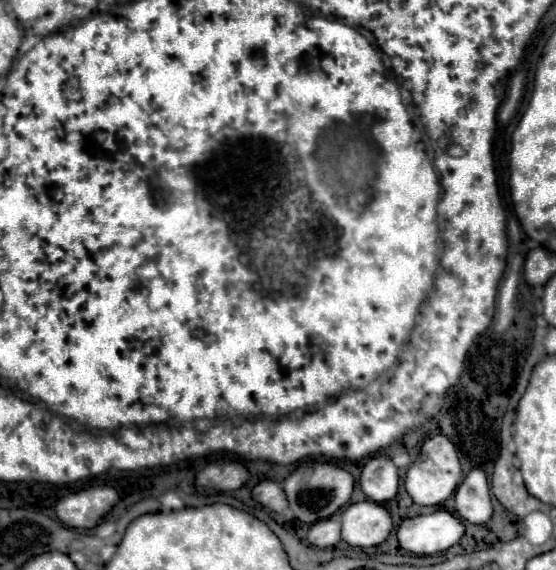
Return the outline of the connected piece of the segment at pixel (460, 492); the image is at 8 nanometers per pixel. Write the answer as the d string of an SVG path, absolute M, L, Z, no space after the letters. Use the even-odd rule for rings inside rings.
M474 467L456 489L456 511L470 523L486 523L492 517L488 479L482 469Z

